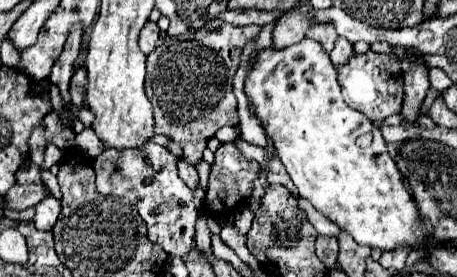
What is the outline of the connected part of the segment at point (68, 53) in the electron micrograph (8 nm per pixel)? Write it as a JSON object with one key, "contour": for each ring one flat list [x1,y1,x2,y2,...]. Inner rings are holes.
{"contour":[[72,26,72,32,68,34,68,40,64,44,64,50,62,50,60,58,54,62,52,74,50,74,50,82,54,82,60,88,60,94,64,98,64,102,68,102,68,108,70,108,68,84,70,84,70,78,74,74,74,60,78,56,80,38,82,38,82,26]]}

